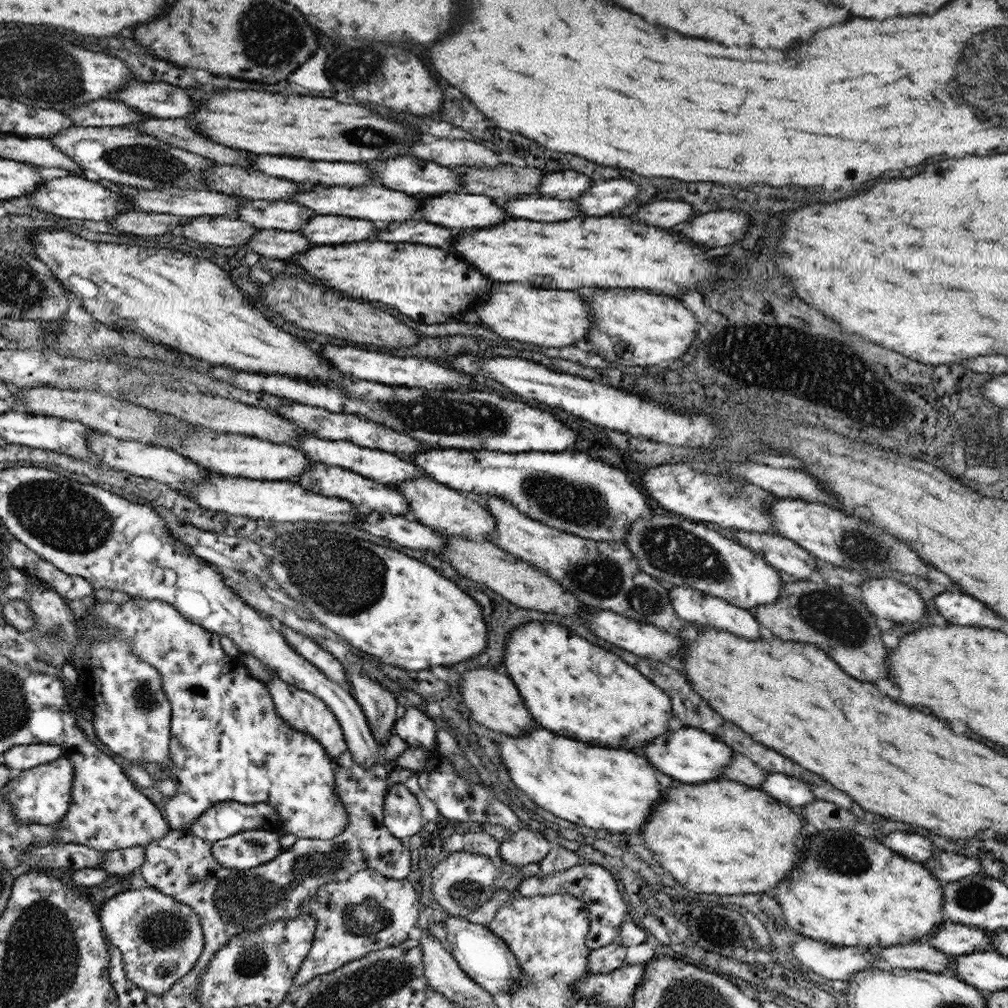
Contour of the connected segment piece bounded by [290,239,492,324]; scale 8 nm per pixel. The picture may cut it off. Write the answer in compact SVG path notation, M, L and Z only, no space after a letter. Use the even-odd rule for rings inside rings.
M362 239L342 246L312 246L308 252L290 261L300 264L306 272L324 284L354 296L354 300L362 298L390 304L398 312L424 324L438 324L458 316L460 306L464 312L482 294L486 294L492 284L488 278L458 260L448 250L422 244L390 244Z

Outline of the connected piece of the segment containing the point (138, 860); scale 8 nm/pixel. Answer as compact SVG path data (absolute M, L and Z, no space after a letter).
M146 846L108 851L104 853L104 861L98 867L108 872L110 877L130 875L137 871L139 866L142 866L145 854Z

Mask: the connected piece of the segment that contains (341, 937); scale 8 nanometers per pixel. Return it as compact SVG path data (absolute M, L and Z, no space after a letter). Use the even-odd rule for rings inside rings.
M372 869L358 871L342 883L325 884L316 891L315 896L307 899L307 908L310 909L309 915L315 921L314 946L311 947L310 954L304 960L298 975L295 977L295 986L292 990L304 986L318 976L339 971L339 968L344 967L347 963L364 959L368 952L404 943L409 939L409 932L412 927L417 924L420 912L418 910L418 894L408 879L392 879L388 876L382 876Z

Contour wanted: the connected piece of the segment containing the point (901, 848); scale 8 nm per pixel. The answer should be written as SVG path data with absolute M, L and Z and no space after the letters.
M892 832L892 834L884 834L884 840L886 840L887 847L894 850L894 853L917 863L924 864L936 853L930 840L924 836Z

